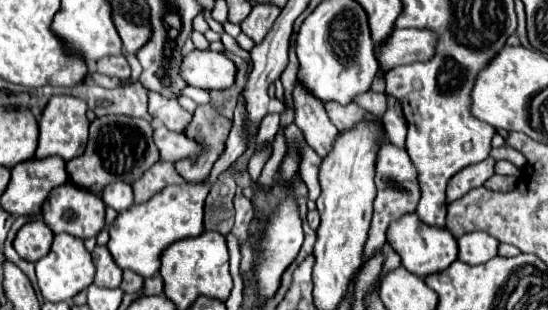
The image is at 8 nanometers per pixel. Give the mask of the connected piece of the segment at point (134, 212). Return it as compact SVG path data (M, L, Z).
M236 106L234 112L234 124L226 142L226 150L224 154L214 162L214 168L210 172L210 176L200 184L190 184L184 182L180 186L166 186L164 190L160 190L158 194L154 194L148 202L142 204L132 204L128 210L122 210L116 220L110 224L108 232L110 232L110 240L108 240L108 250L114 258L114 262L126 270L134 270L136 274L140 274L142 278L150 278L154 274L158 274L160 270L160 254L164 248L168 248L172 242L188 238L188 236L200 236L204 232L204 224L202 224L202 210L204 210L204 200L210 192L210 186L216 182L216 178L230 168L230 164L234 160L238 160L244 154L244 106Z

